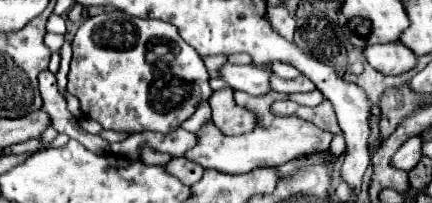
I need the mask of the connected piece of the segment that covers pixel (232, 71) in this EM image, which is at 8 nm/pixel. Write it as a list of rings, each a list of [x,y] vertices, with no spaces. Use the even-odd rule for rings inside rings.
[[[224,65],[222,79],[232,85],[236,91],[246,91],[252,95],[266,95],[270,91],[270,69],[256,65]]]

